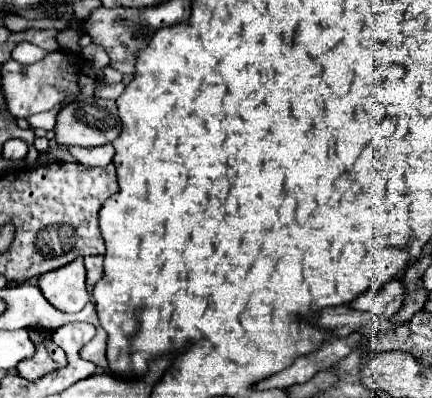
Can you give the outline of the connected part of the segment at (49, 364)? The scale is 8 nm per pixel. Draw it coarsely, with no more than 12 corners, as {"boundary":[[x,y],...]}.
{"boundary":[[52,341],[36,345],[34,359],[18,363],[24,379],[36,381],[66,367]]}

